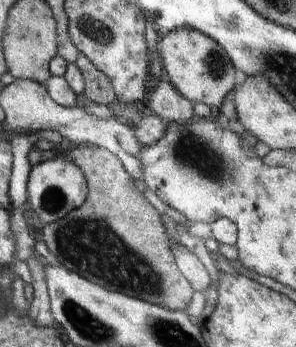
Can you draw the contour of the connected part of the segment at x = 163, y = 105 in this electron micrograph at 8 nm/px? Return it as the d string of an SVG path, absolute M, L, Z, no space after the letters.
M166 78L153 84L150 98L146 103L163 120L172 124L185 123L195 118L193 102L184 97Z

